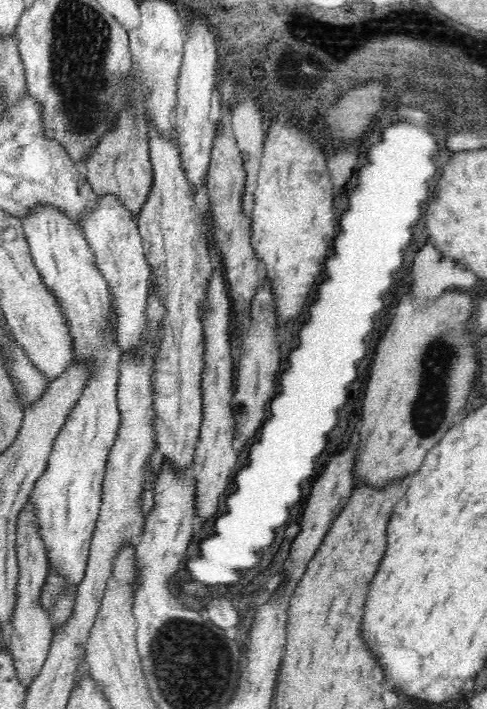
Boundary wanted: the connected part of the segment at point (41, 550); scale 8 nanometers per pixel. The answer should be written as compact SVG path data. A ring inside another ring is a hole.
M28 500L20 510L16 522L16 552L19 564L19 579L17 584L17 603L14 609L14 618L11 620L8 645L13 658L17 676L27 689L32 680L38 676L44 664L53 638L53 621L49 614L40 607L40 594L44 590L48 578L49 564L43 538L37 527L37 518L33 504Z

